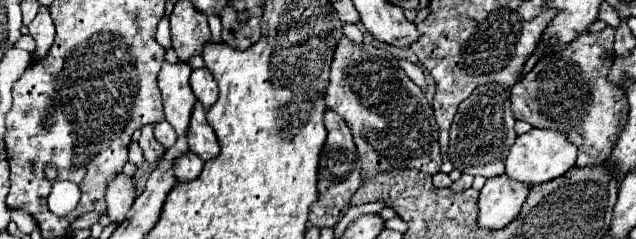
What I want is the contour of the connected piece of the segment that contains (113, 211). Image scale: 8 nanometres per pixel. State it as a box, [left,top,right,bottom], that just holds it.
[106,173,136,223]

